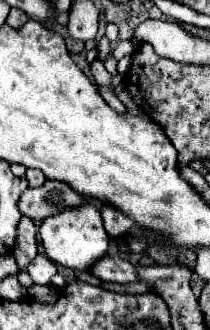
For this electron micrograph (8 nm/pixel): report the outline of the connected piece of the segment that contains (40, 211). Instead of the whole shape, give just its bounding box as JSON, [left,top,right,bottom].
[19,179,87,221]

